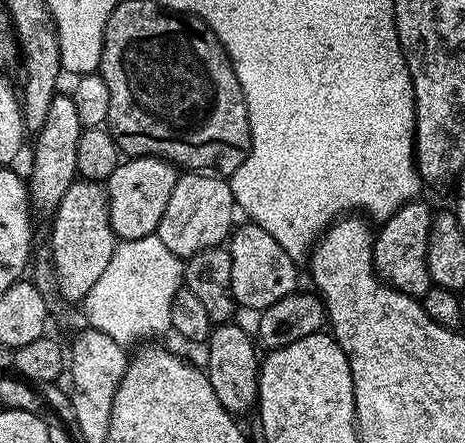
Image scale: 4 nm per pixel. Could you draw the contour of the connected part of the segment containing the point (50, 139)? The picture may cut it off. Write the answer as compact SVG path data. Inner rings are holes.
M56 95L53 103L49 103L49 119L45 119L45 127L34 138L35 154L31 157L31 177L27 181L27 192L31 198L31 211L36 218L54 218L61 199L65 199L65 191L77 180L77 139L81 139L84 128L81 119L77 119L77 107L73 107L70 95Z

